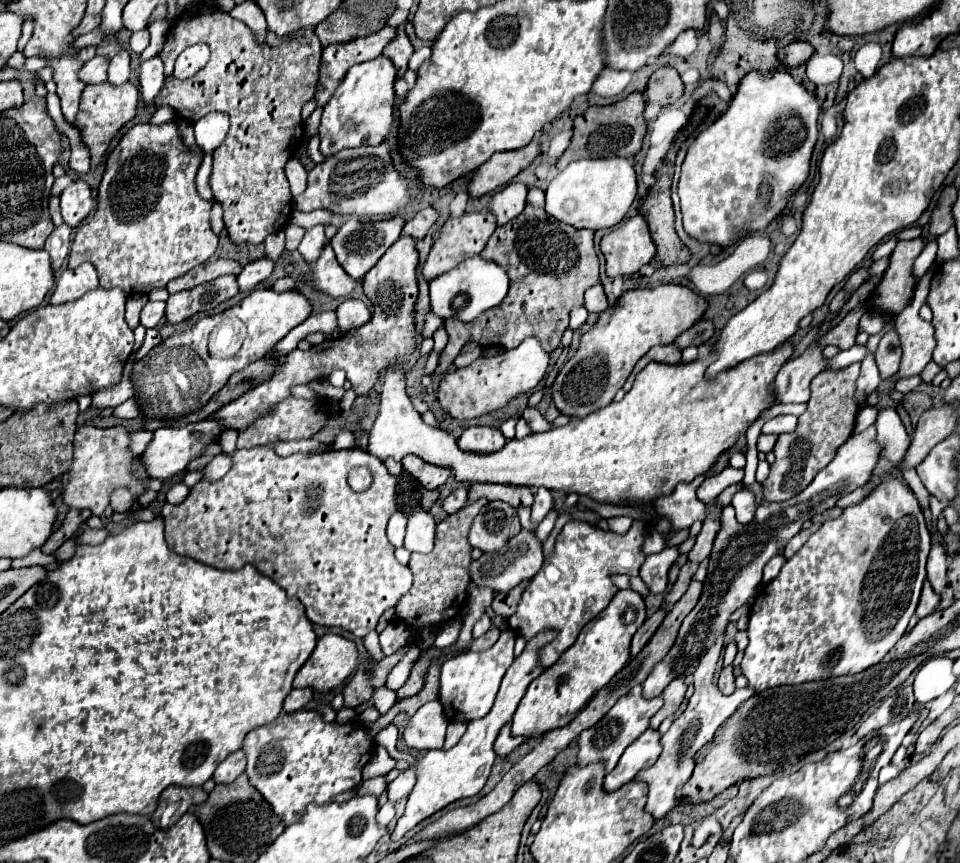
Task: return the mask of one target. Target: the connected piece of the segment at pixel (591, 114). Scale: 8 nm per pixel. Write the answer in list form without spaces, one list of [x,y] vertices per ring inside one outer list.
[[[640,92],[628,94],[624,100],[610,104],[610,106],[590,106],[584,114],[576,116],[574,120],[574,136],[568,146],[568,150],[558,160],[558,170],[564,170],[568,162],[576,158],[606,158],[606,156],[624,156],[632,158],[640,146],[642,138],[646,134],[646,122],[644,122],[644,96]]]

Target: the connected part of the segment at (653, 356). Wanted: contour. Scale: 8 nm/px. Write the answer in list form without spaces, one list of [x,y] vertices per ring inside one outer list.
[[[666,344],[666,346],[654,346],[646,356],[640,358],[640,362],[634,366],[632,376],[636,376],[646,364],[650,362],[662,362],[662,364],[678,364],[680,362],[680,350],[674,344]]]

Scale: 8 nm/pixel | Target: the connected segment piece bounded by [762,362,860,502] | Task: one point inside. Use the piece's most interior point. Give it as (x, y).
(828, 421)

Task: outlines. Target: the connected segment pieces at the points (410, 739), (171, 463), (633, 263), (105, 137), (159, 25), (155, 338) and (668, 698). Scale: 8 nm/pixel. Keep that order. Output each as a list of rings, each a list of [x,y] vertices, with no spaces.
[[[432,700],[416,710],[416,714],[410,718],[402,738],[408,748],[441,749],[444,746],[446,726],[448,726],[448,720],[444,716],[442,704],[438,700]]]
[[[206,418],[206,420],[194,422],[194,424],[184,424],[184,426],[164,426],[164,428],[158,428],[154,432],[154,438],[152,438],[150,446],[142,454],[146,470],[150,472],[152,478],[170,480],[172,476],[184,472],[186,466],[194,458],[198,458],[210,442],[220,438],[222,432],[224,432],[224,424],[222,424],[222,420],[216,420],[216,418]]]
[[[640,214],[612,228],[602,238],[600,250],[606,258],[606,274],[610,278],[636,274],[656,254],[648,224]]]
[[[102,82],[102,84],[88,84],[84,88],[80,100],[80,112],[76,116],[76,128],[80,130],[82,140],[90,146],[92,166],[100,162],[116,132],[134,118],[136,104],[138,104],[138,88],[132,82],[126,82],[122,86],[112,86],[108,82]]]
[[[154,18],[150,24],[148,24],[148,32],[150,32],[150,46],[140,54],[140,58],[152,58],[160,52],[160,48],[164,46],[164,40],[166,40],[166,34],[168,34],[168,28],[170,28],[170,22],[168,18]]]
[[[148,328],[146,330],[146,340],[144,340],[144,344],[142,344],[142,348],[140,348],[140,352],[138,352],[138,356],[136,356],[136,360],[140,360],[140,358],[144,358],[154,346],[158,346],[162,342],[162,338],[160,338],[160,332],[156,330],[156,328]]]
[[[680,676],[680,678],[676,678],[676,680],[672,680],[672,682],[664,688],[664,692],[662,692],[664,706],[662,706],[660,712],[656,712],[656,714],[652,716],[652,720],[650,720],[650,728],[652,728],[652,730],[658,730],[658,726],[662,724],[662,720],[668,718],[668,716],[672,716],[672,714],[678,710],[678,706],[680,706],[682,700],[684,700],[686,686],[688,686],[688,676]]]

